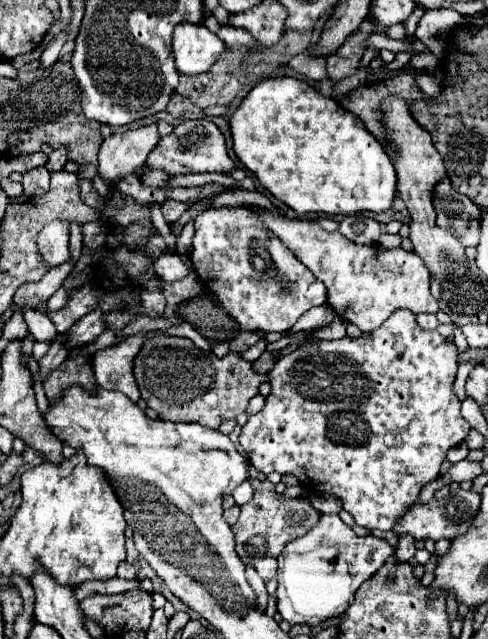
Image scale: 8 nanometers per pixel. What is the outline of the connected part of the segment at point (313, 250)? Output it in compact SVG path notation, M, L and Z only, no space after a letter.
M252 207L250 211L262 219L264 227L268 231L272 231L314 273L314 277L318 281L322 281L326 285L330 307L346 321L358 325L362 331L378 329L390 317L390 313L394 313L396 309L410 309L412 313L436 313L438 311L438 301L430 295L430 273L424 267L422 259L418 259L416 253L408 253L402 247L394 249L394 251L386 251L378 245L372 245L372 247L356 245L356 243L348 241L342 233L338 233L338 231L328 233L312 221L280 219L278 209L266 209L260 213L256 207Z

